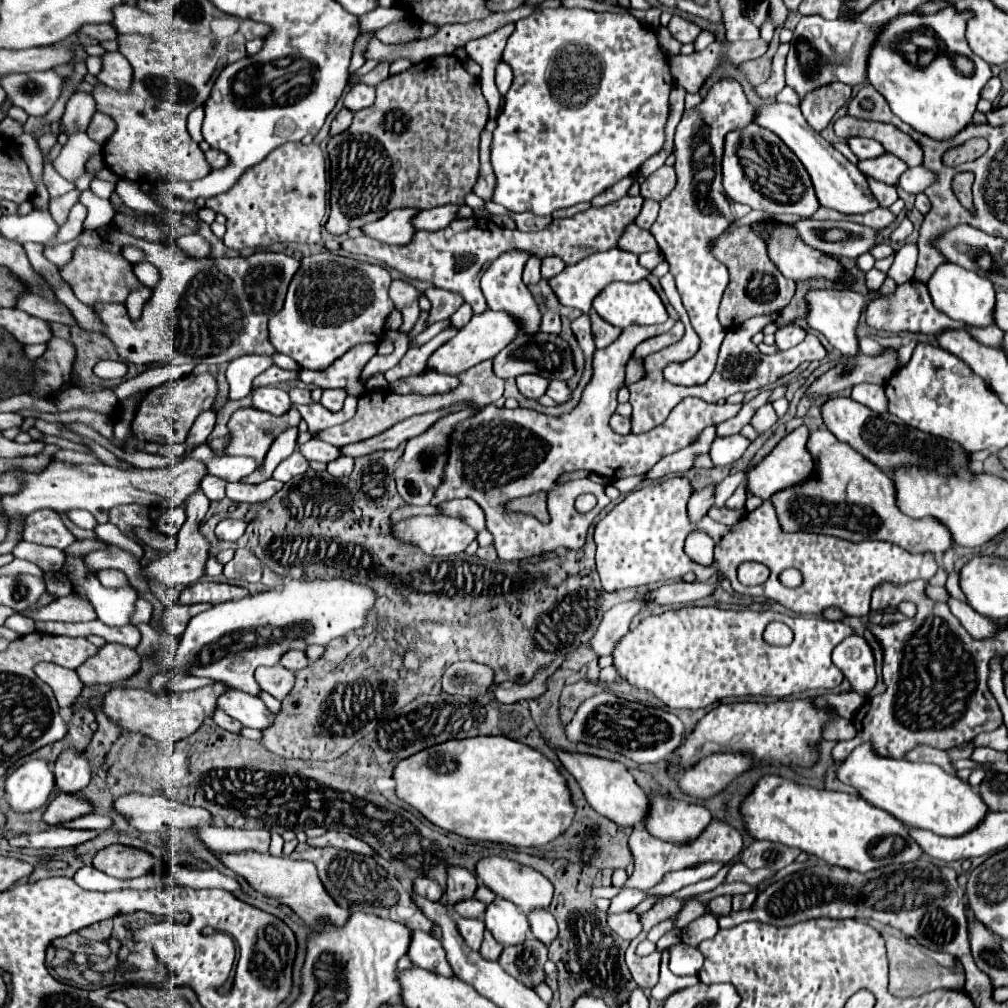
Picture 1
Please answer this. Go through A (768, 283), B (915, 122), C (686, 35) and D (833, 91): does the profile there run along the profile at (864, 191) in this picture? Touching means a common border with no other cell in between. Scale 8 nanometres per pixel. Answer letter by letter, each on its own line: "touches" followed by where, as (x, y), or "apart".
A: apart
B: apart
C: apart
D: touches (807, 121)

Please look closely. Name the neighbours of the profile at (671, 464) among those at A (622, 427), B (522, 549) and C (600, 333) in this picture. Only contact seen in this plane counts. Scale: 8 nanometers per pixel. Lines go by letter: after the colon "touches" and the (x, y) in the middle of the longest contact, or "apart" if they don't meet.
A: apart
B: touches (679, 449)
C: apart

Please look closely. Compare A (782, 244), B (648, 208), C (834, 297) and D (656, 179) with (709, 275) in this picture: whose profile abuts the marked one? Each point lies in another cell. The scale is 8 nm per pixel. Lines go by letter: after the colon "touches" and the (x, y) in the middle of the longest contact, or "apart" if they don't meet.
A: apart
B: touches (657, 215)
C: apart
D: touches (674, 186)

